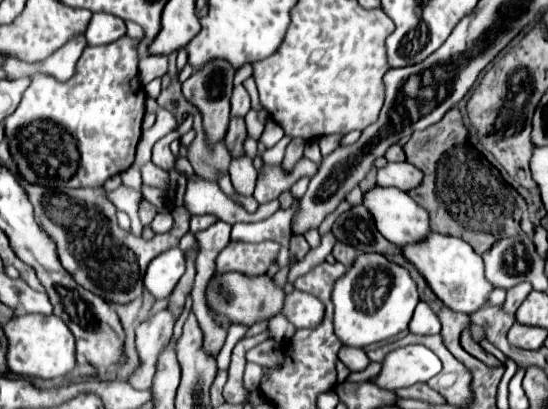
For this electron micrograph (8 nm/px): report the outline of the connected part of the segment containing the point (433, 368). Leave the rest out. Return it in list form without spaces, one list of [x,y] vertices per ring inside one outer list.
[[[408,344],[392,350],[382,362],[382,372],[374,380],[380,388],[396,390],[418,382],[428,382],[442,370],[440,358],[424,344]]]

